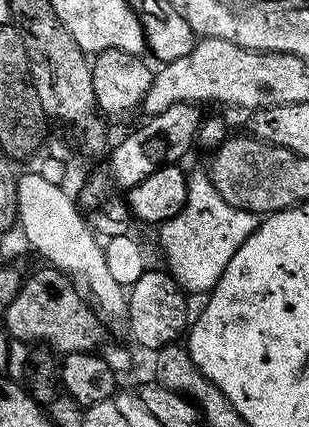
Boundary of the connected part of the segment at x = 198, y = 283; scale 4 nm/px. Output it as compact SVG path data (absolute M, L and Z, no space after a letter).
M207 170L191 172L188 175L188 192L186 205L182 213L178 213L170 221L159 224L160 247L168 258L166 270L179 287L185 292L201 291L207 293L222 277L226 265L230 265L230 257L238 253L238 249L256 231L258 216L253 211L238 209L226 201L214 189L208 179Z

